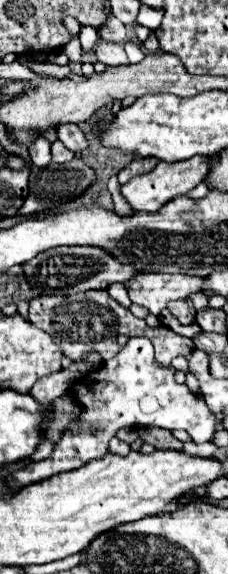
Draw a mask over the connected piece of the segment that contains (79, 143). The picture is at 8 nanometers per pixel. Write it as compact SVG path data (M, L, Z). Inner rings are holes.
M72 123L58 125L56 135L58 135L58 141L62 141L72 151L82 151L88 147L88 141L86 141L84 133L78 129L78 125L72 125Z

